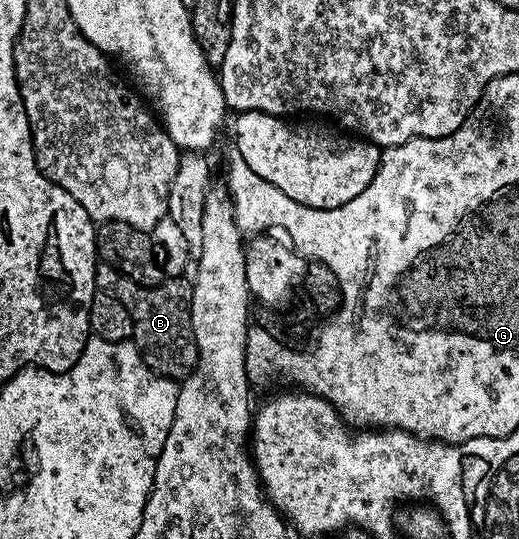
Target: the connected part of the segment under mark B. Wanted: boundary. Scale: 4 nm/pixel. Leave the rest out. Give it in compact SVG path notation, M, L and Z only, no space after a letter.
M99 263L93 269L93 285L98 292L113 295L113 299L121 299L121 303L125 303L125 311L129 311L133 319L134 344L138 345L148 358L156 357L161 364L167 365L161 369L162 376L182 379L190 375L199 358L191 318L193 291L190 280L167 277L158 285L144 287L123 273L118 273L113 266Z

